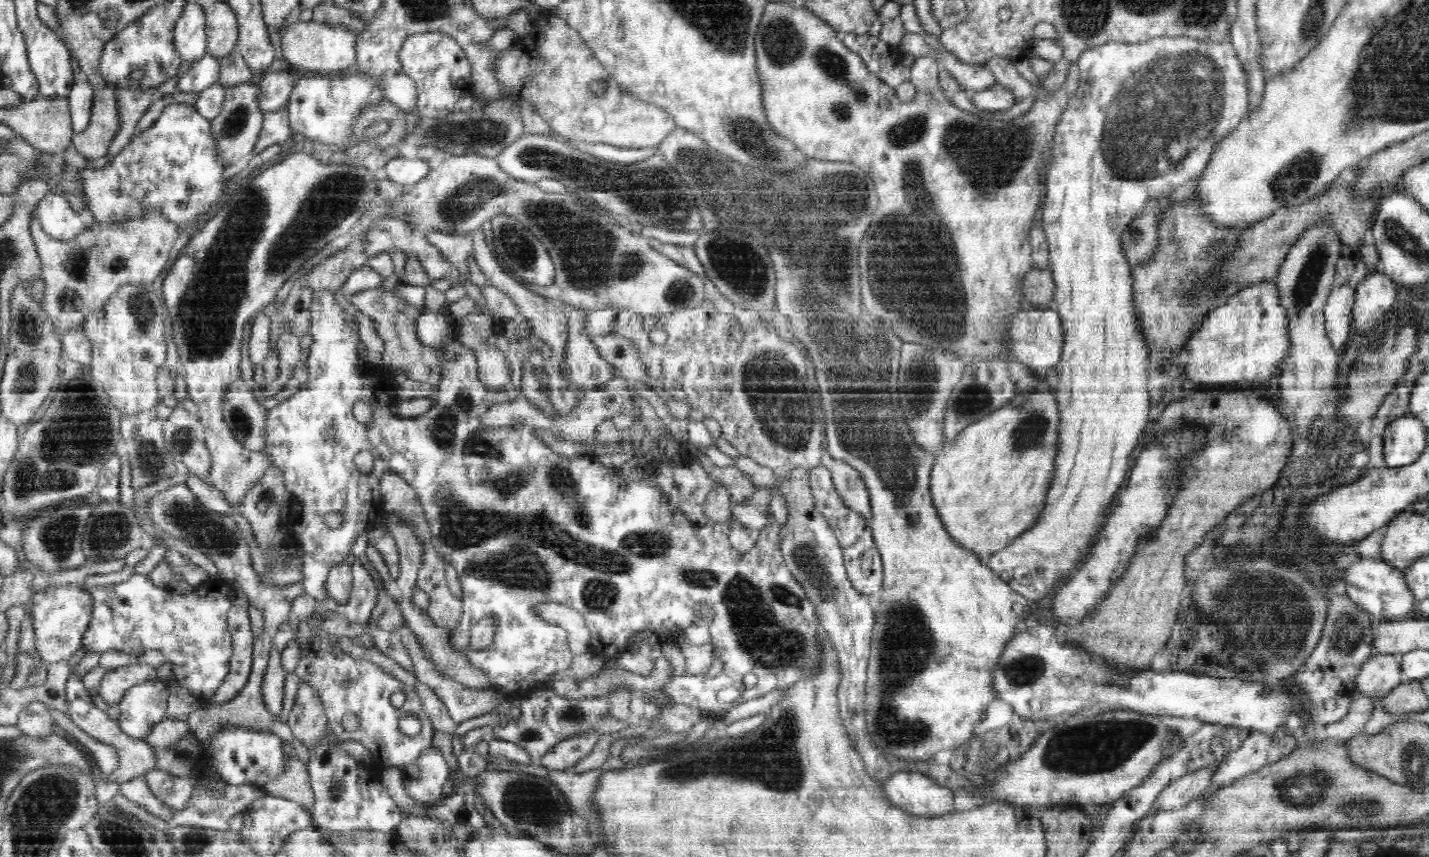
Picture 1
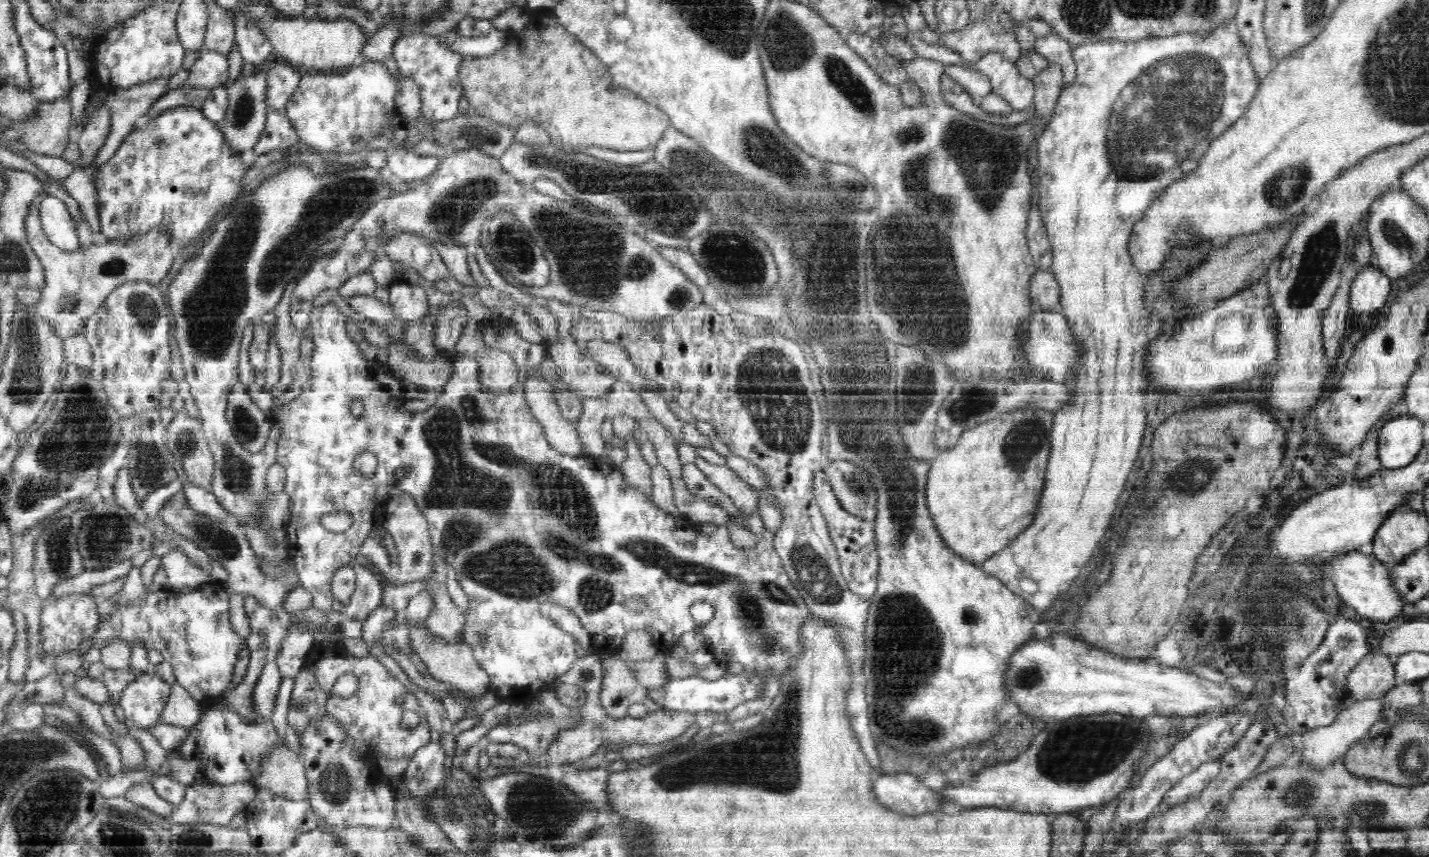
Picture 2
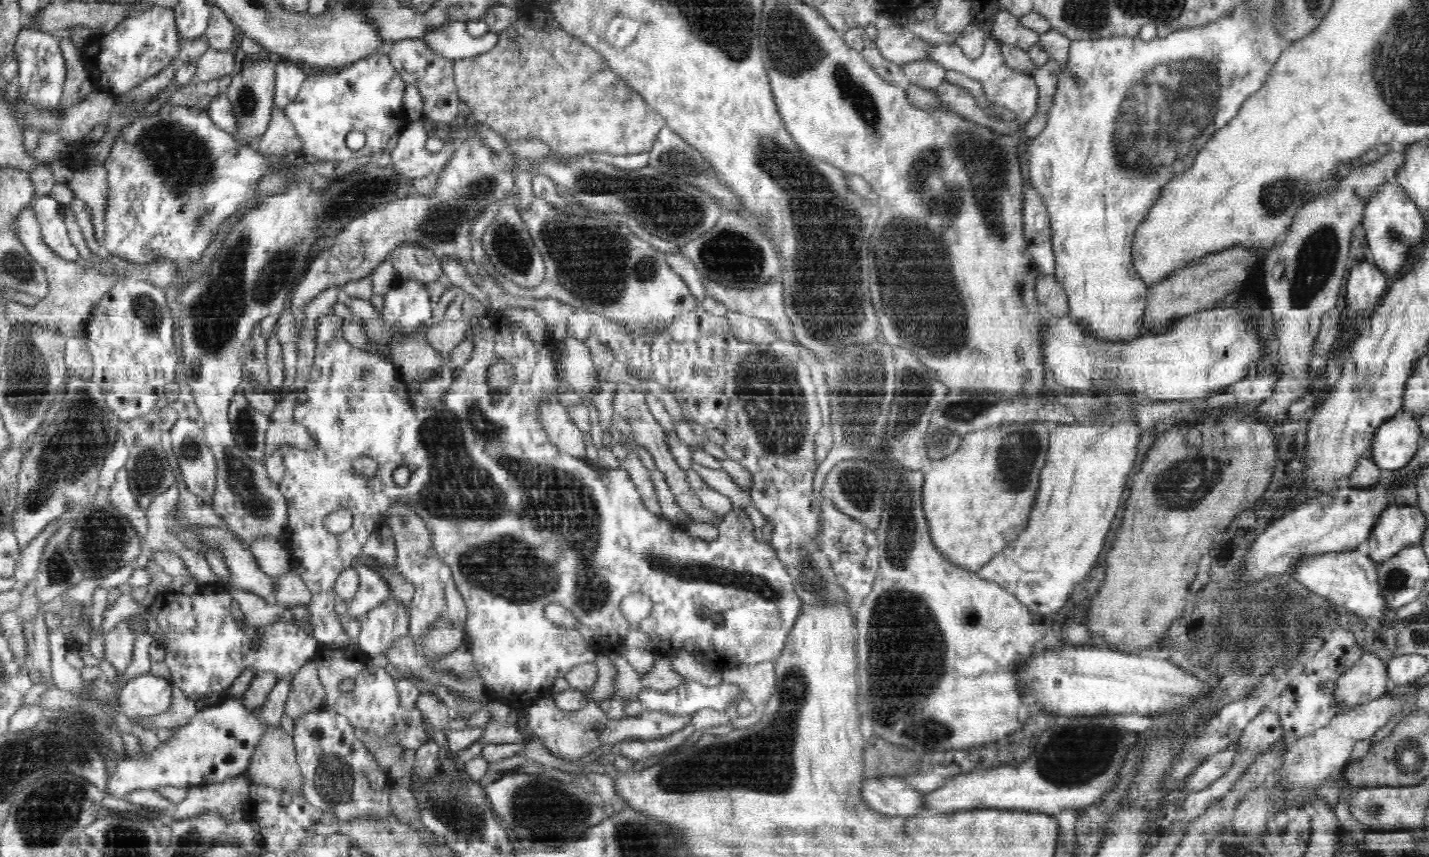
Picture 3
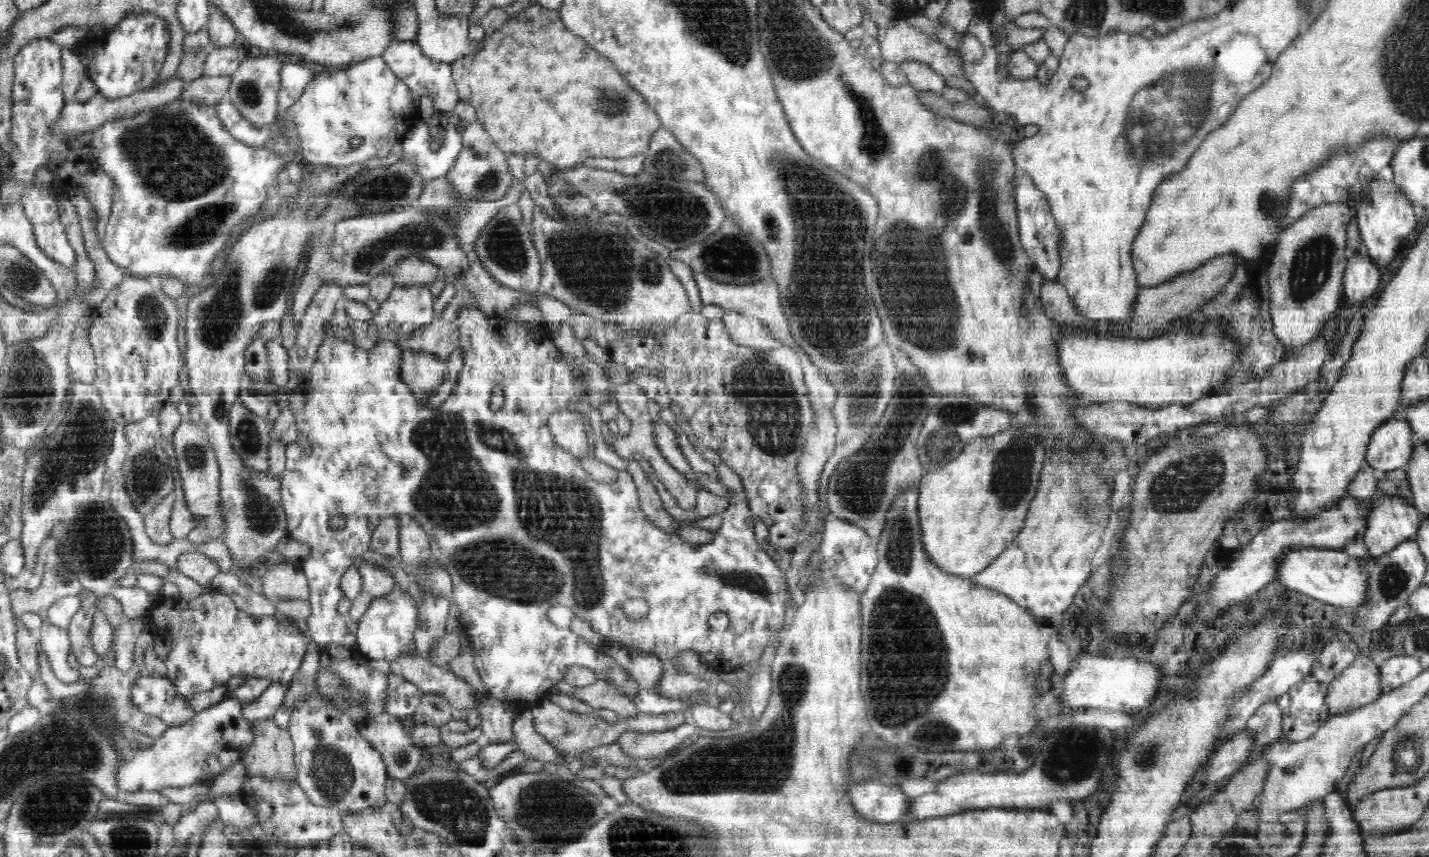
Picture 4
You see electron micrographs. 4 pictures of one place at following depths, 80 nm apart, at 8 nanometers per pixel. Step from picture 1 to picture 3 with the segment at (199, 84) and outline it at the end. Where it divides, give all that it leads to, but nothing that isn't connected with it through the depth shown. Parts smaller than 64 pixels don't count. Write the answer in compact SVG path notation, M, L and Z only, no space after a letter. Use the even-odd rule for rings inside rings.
M208 48L196 63L195 81L210 82L210 80L220 80L222 76L230 78L240 65L234 52Z

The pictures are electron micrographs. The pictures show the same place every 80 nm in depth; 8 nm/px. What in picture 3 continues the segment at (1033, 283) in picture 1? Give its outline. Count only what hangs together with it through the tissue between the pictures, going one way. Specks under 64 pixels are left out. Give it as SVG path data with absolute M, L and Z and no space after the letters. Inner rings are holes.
M1039 274L1036 280L1036 298L1046 306L1050 316L1069 316L1064 287L1055 279L1054 274Z

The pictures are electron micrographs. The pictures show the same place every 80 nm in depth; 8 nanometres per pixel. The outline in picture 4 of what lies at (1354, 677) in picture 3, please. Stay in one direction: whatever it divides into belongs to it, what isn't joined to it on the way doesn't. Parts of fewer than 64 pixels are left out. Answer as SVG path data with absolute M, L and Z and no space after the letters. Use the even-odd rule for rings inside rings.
M1358 656L1331 682L1326 709L1334 716L1368 705L1383 693L1380 683L1379 667L1370 656Z

